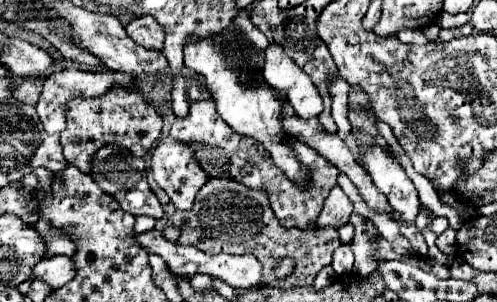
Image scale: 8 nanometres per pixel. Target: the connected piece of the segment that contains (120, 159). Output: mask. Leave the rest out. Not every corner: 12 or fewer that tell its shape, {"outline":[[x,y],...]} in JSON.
{"outline":[[114,142],[92,156],[90,178],[124,212],[162,218],[144,158]]}

